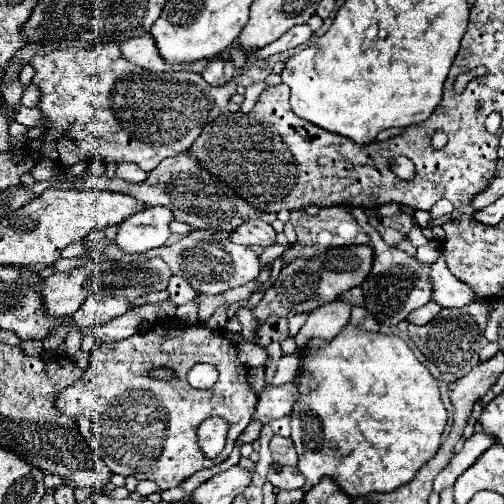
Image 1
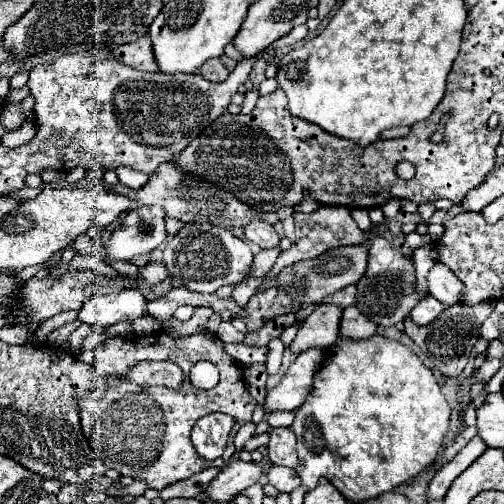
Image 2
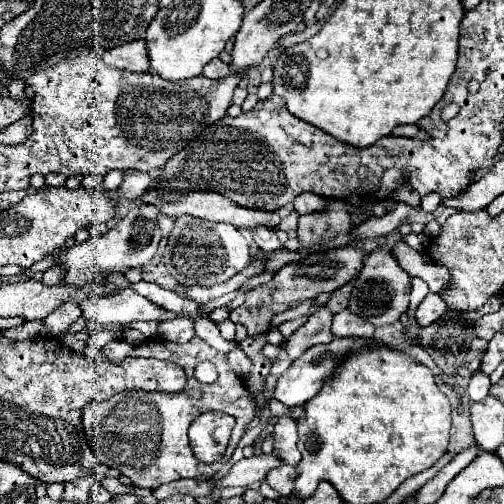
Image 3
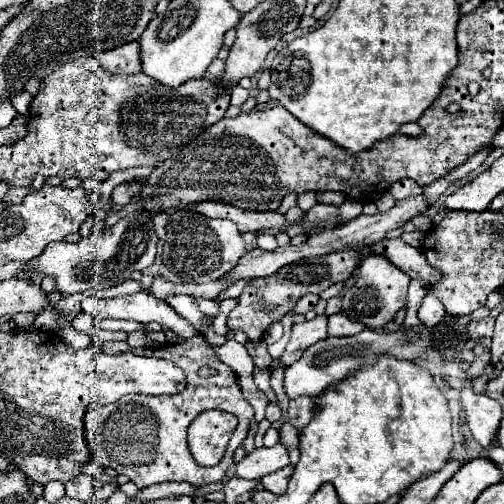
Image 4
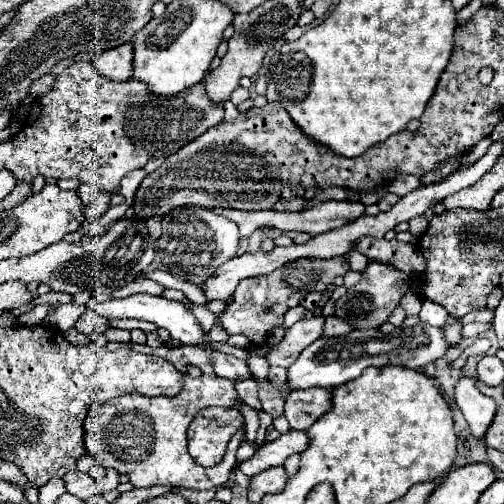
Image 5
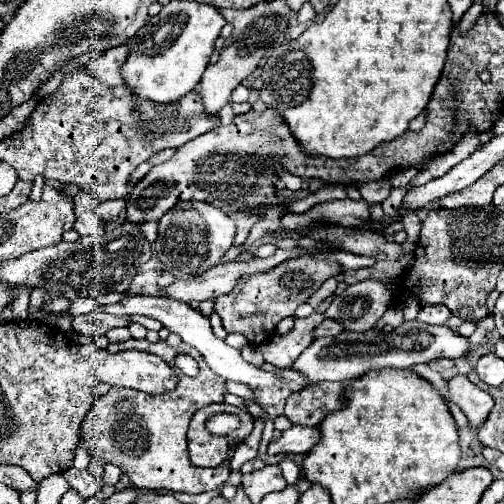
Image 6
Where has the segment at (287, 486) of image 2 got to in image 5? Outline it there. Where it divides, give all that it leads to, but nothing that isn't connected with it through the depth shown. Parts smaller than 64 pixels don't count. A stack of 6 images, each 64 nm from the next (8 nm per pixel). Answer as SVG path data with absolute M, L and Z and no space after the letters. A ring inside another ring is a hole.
M270 468L266 472L260 472L252 478L250 490L248 490L248 500L250 502L258 502L264 494L270 492L282 492L286 486L288 474L284 468Z

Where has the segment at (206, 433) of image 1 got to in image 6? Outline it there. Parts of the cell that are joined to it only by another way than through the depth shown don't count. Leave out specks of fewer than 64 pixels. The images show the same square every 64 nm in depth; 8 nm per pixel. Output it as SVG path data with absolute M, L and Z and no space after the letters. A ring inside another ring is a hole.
M210 404L198 410L188 428L188 451L194 466L200 468L214 468L226 460L228 448L232 442L240 444L252 432L252 416L246 414L242 408L228 406L228 404ZM214 414L236 414L240 418L240 428L226 436L216 436L206 428L206 422Z

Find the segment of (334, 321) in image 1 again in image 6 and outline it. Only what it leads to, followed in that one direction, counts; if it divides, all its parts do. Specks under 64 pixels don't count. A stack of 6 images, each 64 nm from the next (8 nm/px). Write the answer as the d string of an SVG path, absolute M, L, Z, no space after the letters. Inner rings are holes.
M314 312L308 318L296 320L294 328L288 334L274 336L260 346L264 360L274 364L276 368L290 368L292 362L312 344L314 340L312 332L316 326L320 326L322 320L324 320L324 314L318 312Z

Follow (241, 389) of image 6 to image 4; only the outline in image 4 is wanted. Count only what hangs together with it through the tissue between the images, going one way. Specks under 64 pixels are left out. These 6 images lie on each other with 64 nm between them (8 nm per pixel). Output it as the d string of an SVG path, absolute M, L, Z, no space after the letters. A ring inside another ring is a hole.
M252 376L240 378L240 386L242 386L242 392L244 392L244 398L252 404L252 408L256 412L256 422L264 420L264 412L266 412L266 406L268 406L268 398L256 388Z

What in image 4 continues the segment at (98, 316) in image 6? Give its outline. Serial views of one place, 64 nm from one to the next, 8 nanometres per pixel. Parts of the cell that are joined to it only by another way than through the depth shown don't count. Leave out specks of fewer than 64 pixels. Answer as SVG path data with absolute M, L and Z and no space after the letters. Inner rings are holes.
M78 314L74 320L72 320L72 328L74 330L80 330L80 332L86 332L86 334L92 334L96 330L96 320L88 314Z

